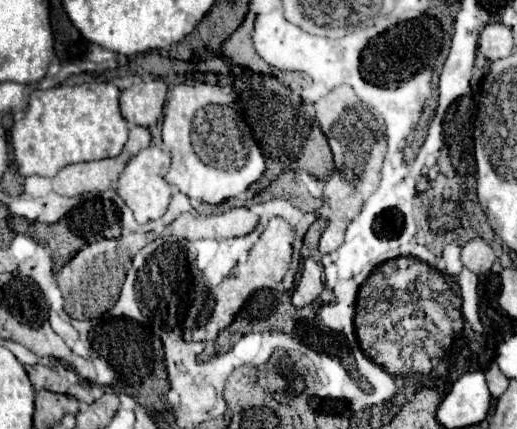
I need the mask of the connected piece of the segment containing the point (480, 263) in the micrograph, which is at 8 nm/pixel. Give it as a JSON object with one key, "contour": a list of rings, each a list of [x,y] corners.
{"contour":[[[482,238],[470,240],[468,244],[462,246],[462,264],[476,274],[490,272],[494,260],[496,260],[494,250]]]}

